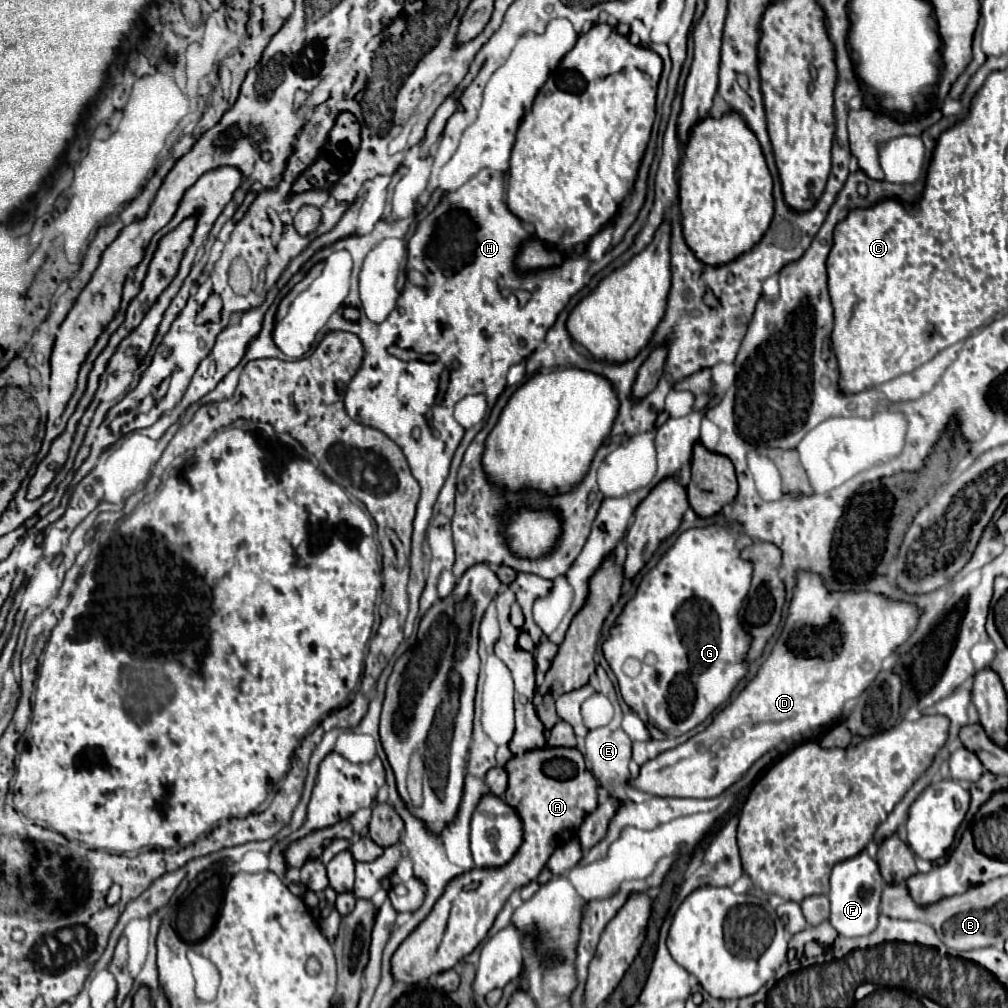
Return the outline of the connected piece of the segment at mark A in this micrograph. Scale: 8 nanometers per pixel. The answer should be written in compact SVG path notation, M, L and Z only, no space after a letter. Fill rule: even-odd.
M543 747L543 749L535 749L529 751L521 757L513 757L511 761L507 761L505 765L507 777L509 777L509 787L505 791L505 803L509 807L515 809L515 813L521 819L523 825L523 843L517 849L517 853L513 855L513 859L501 867L485 867L485 869L471 869L459 877L455 877L449 883L449 889L445 889L445 893L441 895L441 901L437 901L437 905L433 905L433 913L429 913L421 925L401 943L401 947L395 951L391 967L393 967L393 975L395 981L403 981L403 983L419 983L423 979L429 979L435 973L453 969L465 955L469 955L485 937L487 931L493 927L495 917L499 915L499 911L503 909L505 901L509 899L509 895L515 889L525 887L529 881L535 881L537 875L541 873L541 869L547 865L547 859L551 857L551 853L565 845L565 841L571 841L577 831L579 825L583 823L583 819L595 811L597 807L597 781L593 777L593 773L587 769L583 755L577 749L565 749L565 747ZM557 757L565 757L567 759L567 781L559 781L553 777L543 775L541 765L547 759L557 759Z

